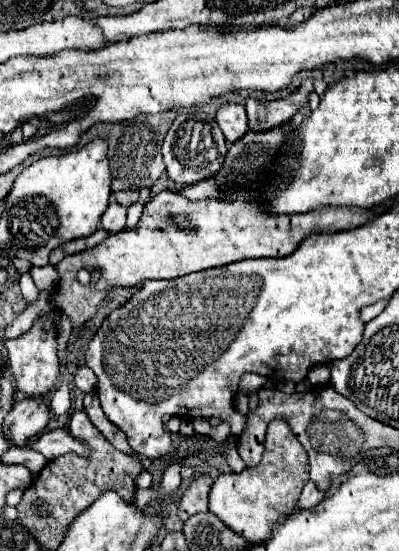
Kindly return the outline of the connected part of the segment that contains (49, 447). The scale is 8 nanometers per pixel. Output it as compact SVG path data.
M64 428L44 432L36 440L28 440L26 448L31 448L44 454L48 461L68 452L78 454L79 456L86 456L88 454L88 450L82 446L82 442L70 438L68 430L64 430Z

